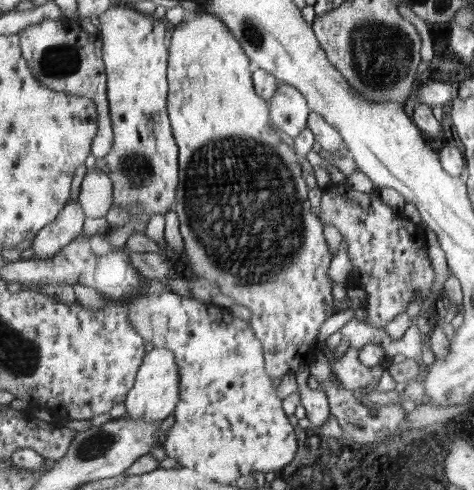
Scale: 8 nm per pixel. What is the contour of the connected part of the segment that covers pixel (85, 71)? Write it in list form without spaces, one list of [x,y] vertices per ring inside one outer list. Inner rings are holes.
[[[45,19],[20,30],[20,48],[23,58],[31,66],[32,76],[42,85],[56,92],[66,92],[77,97],[91,97],[98,106],[98,134],[92,143],[96,158],[109,154],[114,141],[114,128],[108,103],[107,66],[103,60],[103,44],[100,31],[83,31],[76,21]]]

